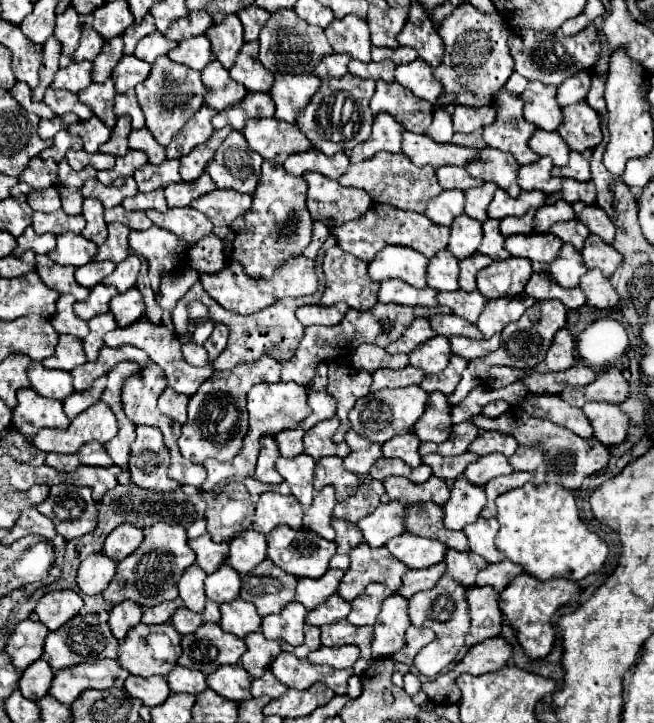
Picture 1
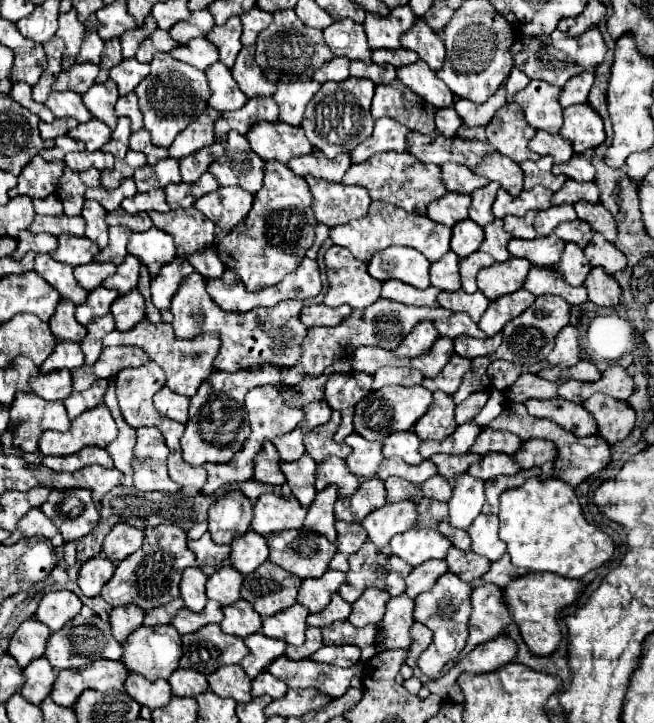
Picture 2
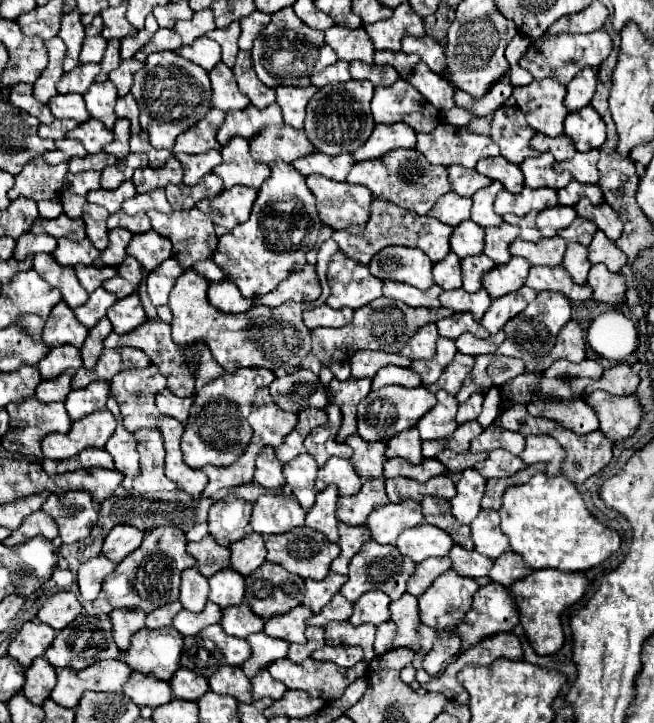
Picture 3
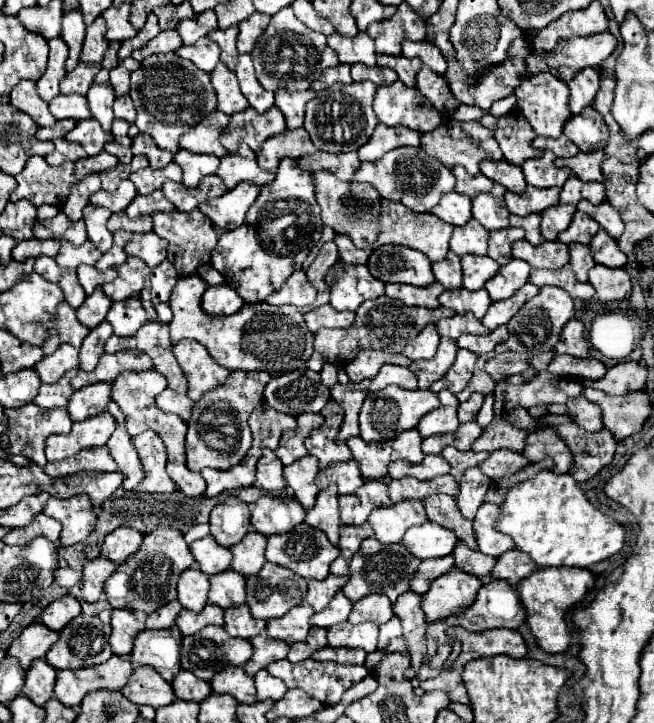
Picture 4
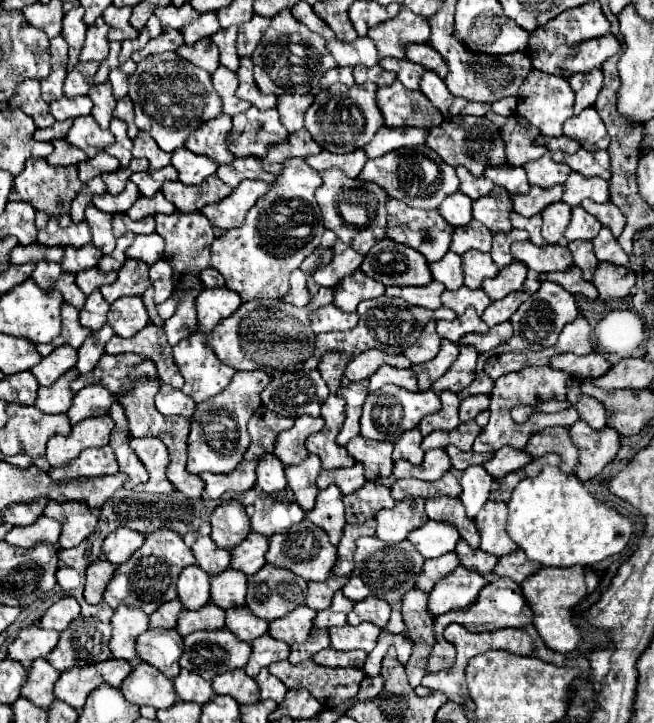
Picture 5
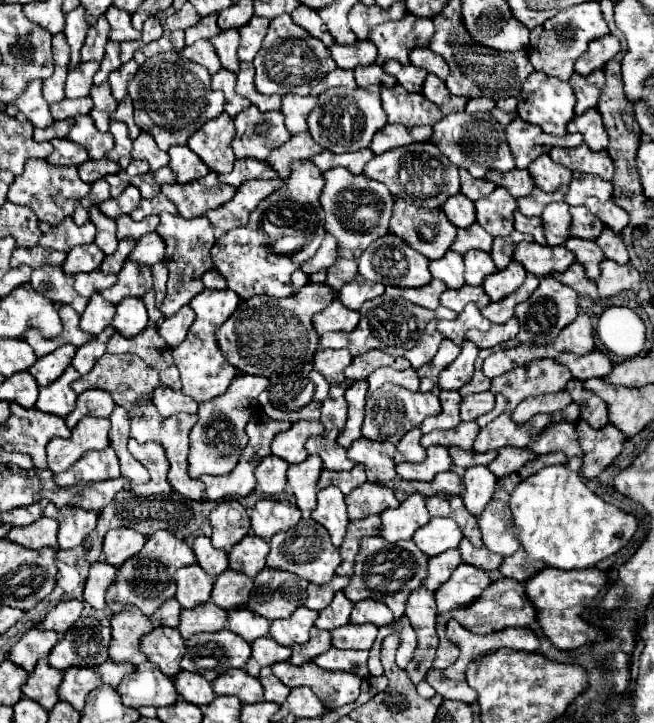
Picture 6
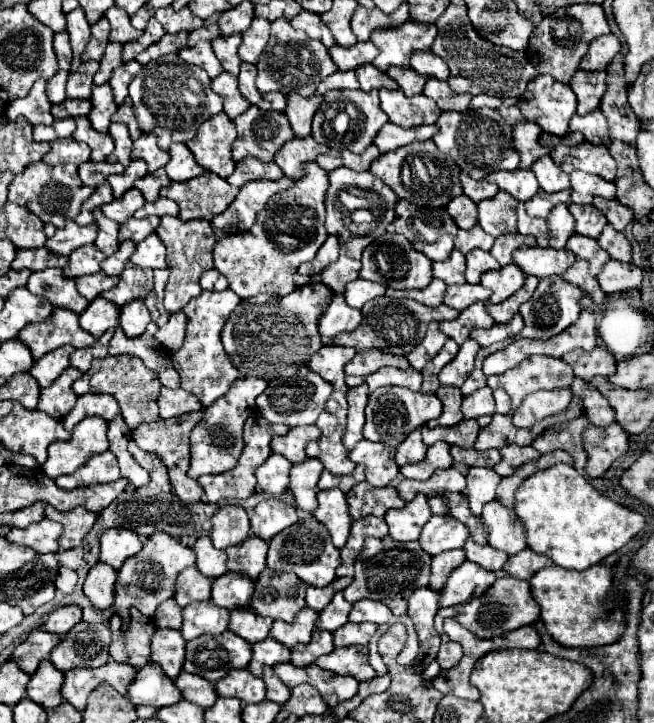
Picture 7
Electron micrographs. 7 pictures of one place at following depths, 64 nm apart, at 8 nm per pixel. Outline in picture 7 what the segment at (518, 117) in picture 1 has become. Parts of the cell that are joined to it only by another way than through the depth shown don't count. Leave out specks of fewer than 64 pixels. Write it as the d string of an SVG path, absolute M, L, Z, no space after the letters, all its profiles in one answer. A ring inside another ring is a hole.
M520 120L512 126L512 146L520 152L520 168L530 168L538 158L550 154L550 146L540 144L542 128L528 120Z

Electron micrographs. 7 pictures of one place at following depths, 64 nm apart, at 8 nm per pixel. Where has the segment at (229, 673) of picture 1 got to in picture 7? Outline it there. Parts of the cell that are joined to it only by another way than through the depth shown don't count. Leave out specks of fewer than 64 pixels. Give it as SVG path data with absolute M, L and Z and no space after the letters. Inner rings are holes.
M246 668L244 670L232 670L228 676L216 682L218 696L232 696L242 700L244 704L256 704L266 698L264 680L252 676Z

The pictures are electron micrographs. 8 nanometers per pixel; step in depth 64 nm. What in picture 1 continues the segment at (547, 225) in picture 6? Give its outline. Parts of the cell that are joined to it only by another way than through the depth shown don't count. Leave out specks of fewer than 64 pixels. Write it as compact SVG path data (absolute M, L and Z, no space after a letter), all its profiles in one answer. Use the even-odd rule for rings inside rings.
M556 200L554 204L546 204L544 208L538 208L538 212L534 216L534 230L536 232L548 232L552 224L572 220L572 218L574 218L572 206L564 200Z

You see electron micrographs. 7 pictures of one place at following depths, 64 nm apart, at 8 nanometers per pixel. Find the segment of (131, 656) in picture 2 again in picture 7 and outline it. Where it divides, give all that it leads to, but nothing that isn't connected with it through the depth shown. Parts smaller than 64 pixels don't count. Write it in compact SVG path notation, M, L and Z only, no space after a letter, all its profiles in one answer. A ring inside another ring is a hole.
M156 630L150 640L150 660L160 664L168 678L176 678L182 672L186 642L180 630Z

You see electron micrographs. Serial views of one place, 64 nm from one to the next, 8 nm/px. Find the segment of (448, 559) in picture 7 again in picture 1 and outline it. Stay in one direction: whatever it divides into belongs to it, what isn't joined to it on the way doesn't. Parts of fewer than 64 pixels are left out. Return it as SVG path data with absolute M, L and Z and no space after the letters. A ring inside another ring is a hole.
M436 564L436 566L430 566L426 570L408 570L404 574L404 580L402 580L402 588L400 588L400 596L402 598L412 598L414 592L420 592L420 590L430 590L436 586L436 582L440 580L440 576L444 574L446 570L446 564Z

